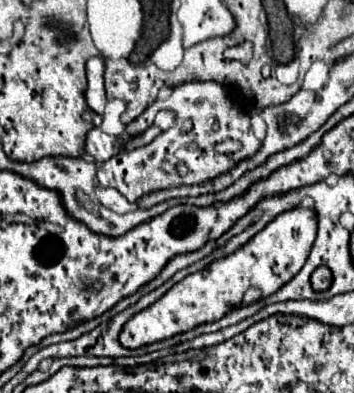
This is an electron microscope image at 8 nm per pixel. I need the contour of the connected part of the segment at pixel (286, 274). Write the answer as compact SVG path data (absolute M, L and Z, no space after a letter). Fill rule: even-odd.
M291 208L271 220L245 246L211 262L207 268L185 276L171 290L167 290L155 304L133 314L119 332L119 342L125 348L141 348L145 344L167 340L175 334L187 332L199 324L215 322L229 310L241 304L247 288L259 288L263 296L271 296L287 284L305 264L311 244L317 236L317 216L311 208Z

